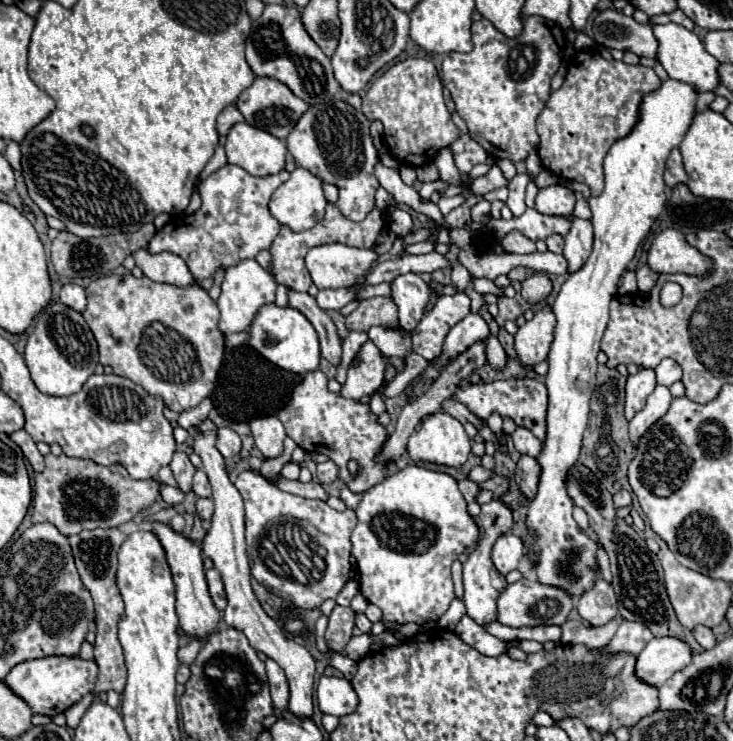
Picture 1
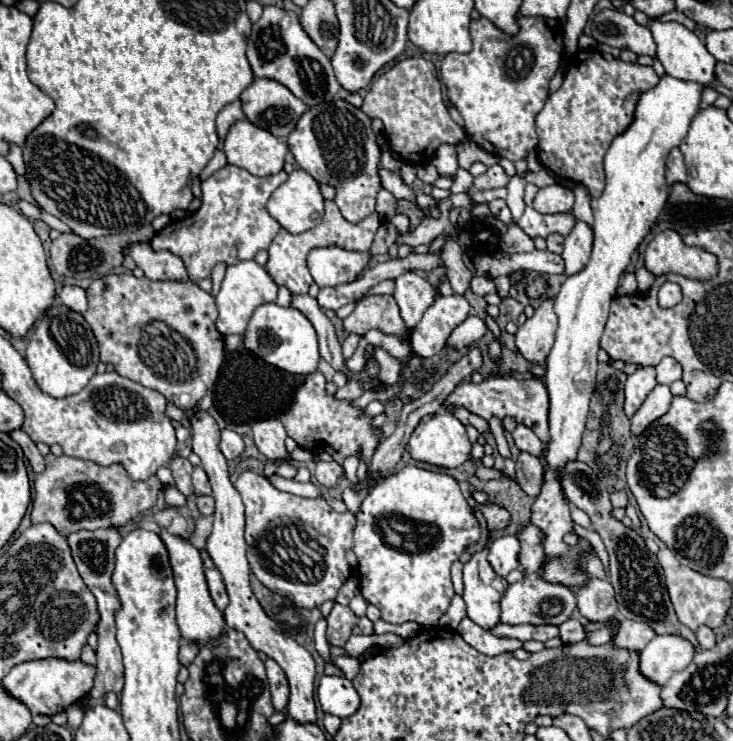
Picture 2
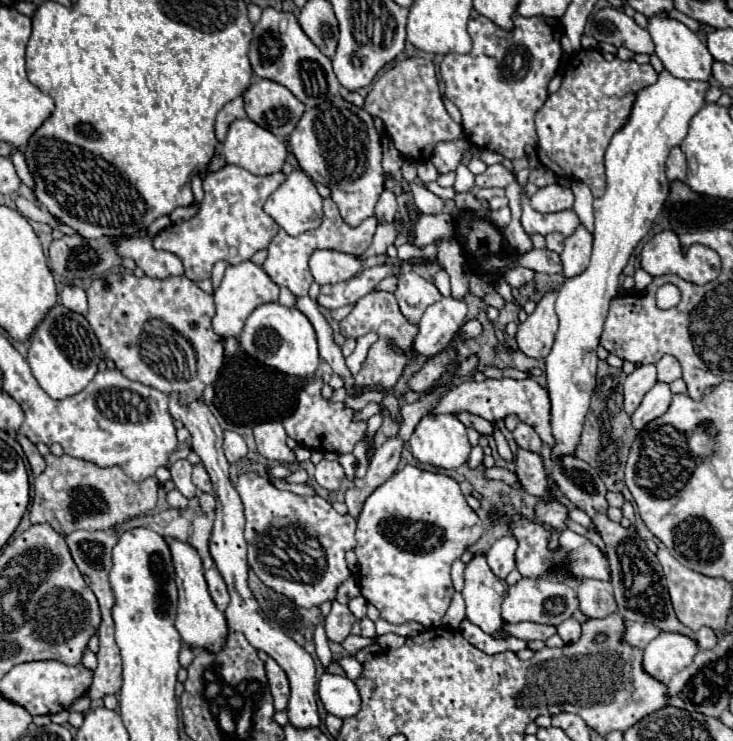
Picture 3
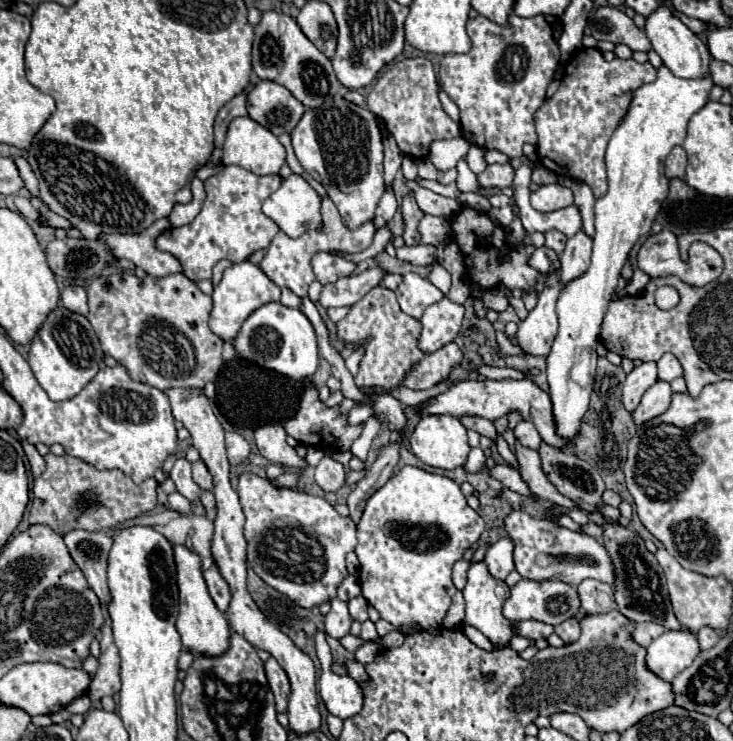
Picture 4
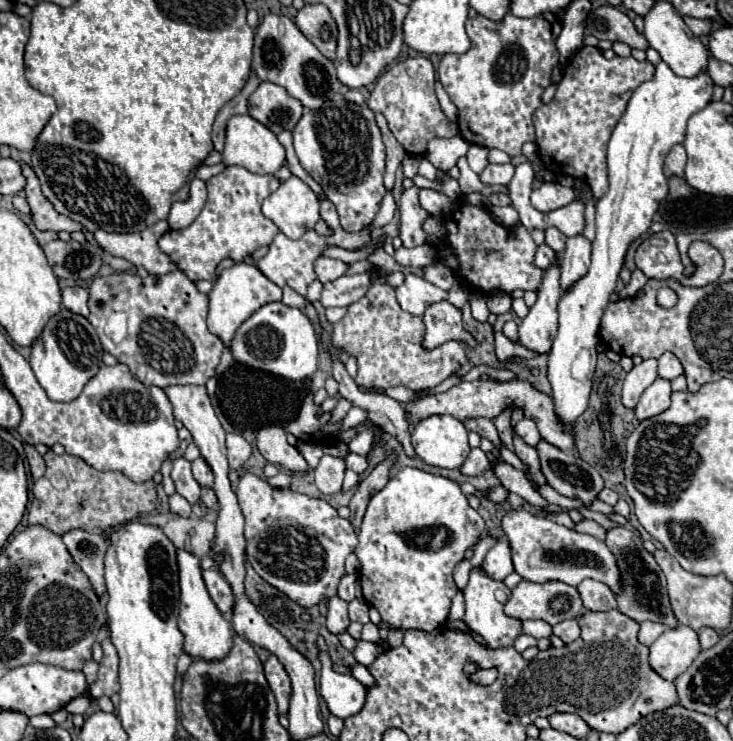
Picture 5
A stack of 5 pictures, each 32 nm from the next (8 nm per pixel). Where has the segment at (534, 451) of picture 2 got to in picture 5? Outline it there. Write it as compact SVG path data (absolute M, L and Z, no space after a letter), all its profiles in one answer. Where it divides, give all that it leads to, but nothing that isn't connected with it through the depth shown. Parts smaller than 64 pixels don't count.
M522 418L518 424L516 424L516 428L514 428L514 432L526 442L526 444L530 444L532 448L536 448L538 446L538 440L540 440L540 434L538 434L538 428L536 428L536 424L532 422L532 420L528 420L528 418Z

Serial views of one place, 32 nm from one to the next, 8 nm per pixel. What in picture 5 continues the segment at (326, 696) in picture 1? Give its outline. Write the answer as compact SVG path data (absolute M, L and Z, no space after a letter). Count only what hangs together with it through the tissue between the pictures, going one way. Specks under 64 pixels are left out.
M318 636L316 646L320 650L320 662L322 662L320 696L324 698L328 710L342 720L358 714L366 700L366 686L362 686L350 674L338 674L332 670L328 646L322 636Z

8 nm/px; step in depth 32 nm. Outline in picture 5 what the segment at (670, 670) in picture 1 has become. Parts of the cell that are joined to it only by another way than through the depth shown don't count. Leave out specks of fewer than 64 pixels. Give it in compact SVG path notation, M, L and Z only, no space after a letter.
M688 626L668 628L650 646L650 668L664 680L674 680L700 654L698 634Z

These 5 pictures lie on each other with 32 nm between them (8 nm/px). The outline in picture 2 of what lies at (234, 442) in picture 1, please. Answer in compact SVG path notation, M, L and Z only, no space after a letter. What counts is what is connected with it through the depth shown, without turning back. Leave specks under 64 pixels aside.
M228 428L220 430L220 452L226 456L226 460L234 460L242 454L244 450L244 442L236 432L230 432Z

